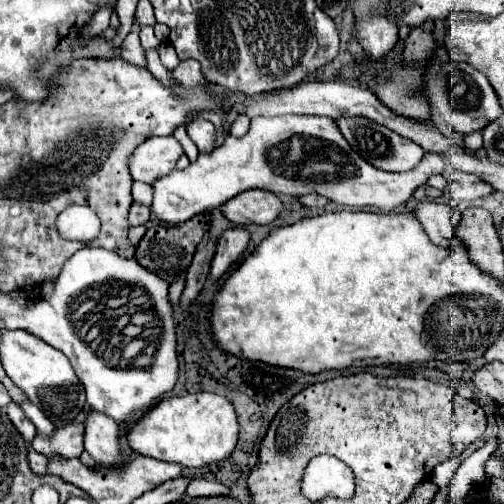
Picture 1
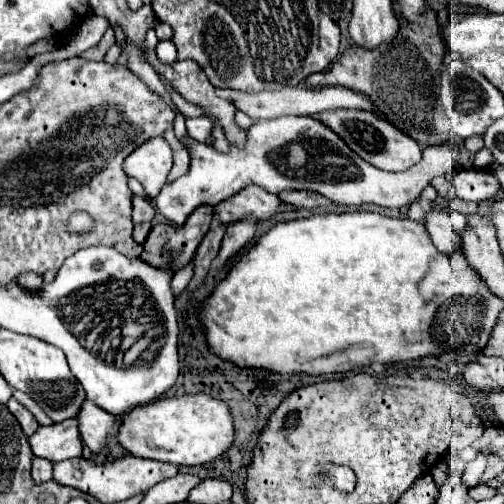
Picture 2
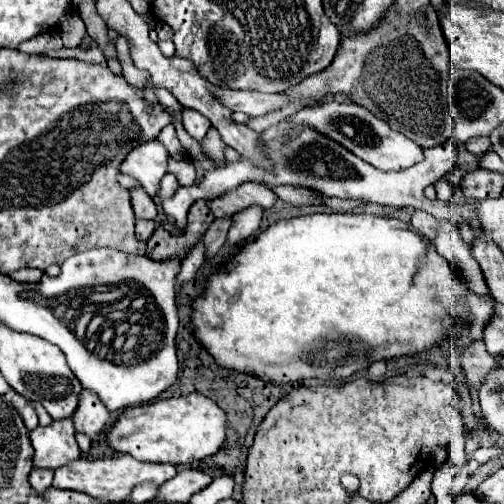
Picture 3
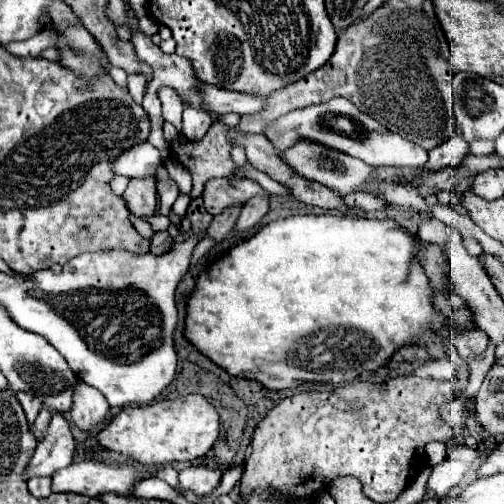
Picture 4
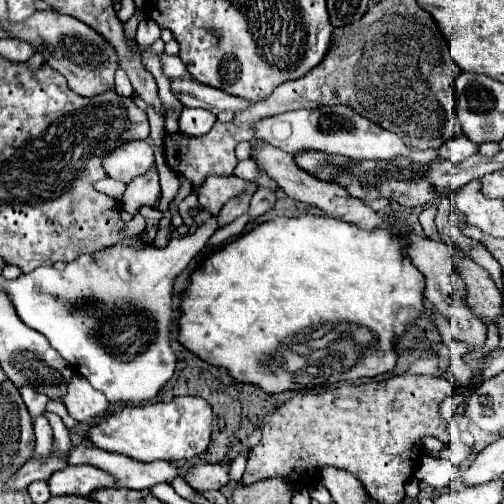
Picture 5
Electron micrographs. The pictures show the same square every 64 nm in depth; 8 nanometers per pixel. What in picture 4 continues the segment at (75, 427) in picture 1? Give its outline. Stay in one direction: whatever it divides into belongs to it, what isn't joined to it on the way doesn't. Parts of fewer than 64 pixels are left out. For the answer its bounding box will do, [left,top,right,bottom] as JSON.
[24,414,76,480]

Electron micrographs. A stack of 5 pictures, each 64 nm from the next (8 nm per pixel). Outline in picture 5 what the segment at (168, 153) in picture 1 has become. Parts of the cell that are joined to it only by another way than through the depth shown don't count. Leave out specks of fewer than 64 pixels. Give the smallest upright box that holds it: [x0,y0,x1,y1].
[102,140,154,184]

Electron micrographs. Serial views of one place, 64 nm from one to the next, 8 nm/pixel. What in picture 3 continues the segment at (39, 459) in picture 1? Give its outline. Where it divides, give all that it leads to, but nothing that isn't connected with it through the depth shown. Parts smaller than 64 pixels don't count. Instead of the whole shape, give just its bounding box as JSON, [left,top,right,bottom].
[30,470,52,492]

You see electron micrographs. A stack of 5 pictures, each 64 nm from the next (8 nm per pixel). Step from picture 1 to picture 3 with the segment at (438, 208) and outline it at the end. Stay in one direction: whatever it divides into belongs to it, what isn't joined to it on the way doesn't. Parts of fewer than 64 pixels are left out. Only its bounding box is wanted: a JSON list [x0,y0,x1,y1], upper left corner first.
[434,222,490,296]

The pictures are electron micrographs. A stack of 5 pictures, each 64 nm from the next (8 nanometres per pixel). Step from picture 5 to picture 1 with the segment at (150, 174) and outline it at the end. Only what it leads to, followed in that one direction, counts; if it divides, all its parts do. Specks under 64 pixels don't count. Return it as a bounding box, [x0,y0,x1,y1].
[130,202,150,226]

